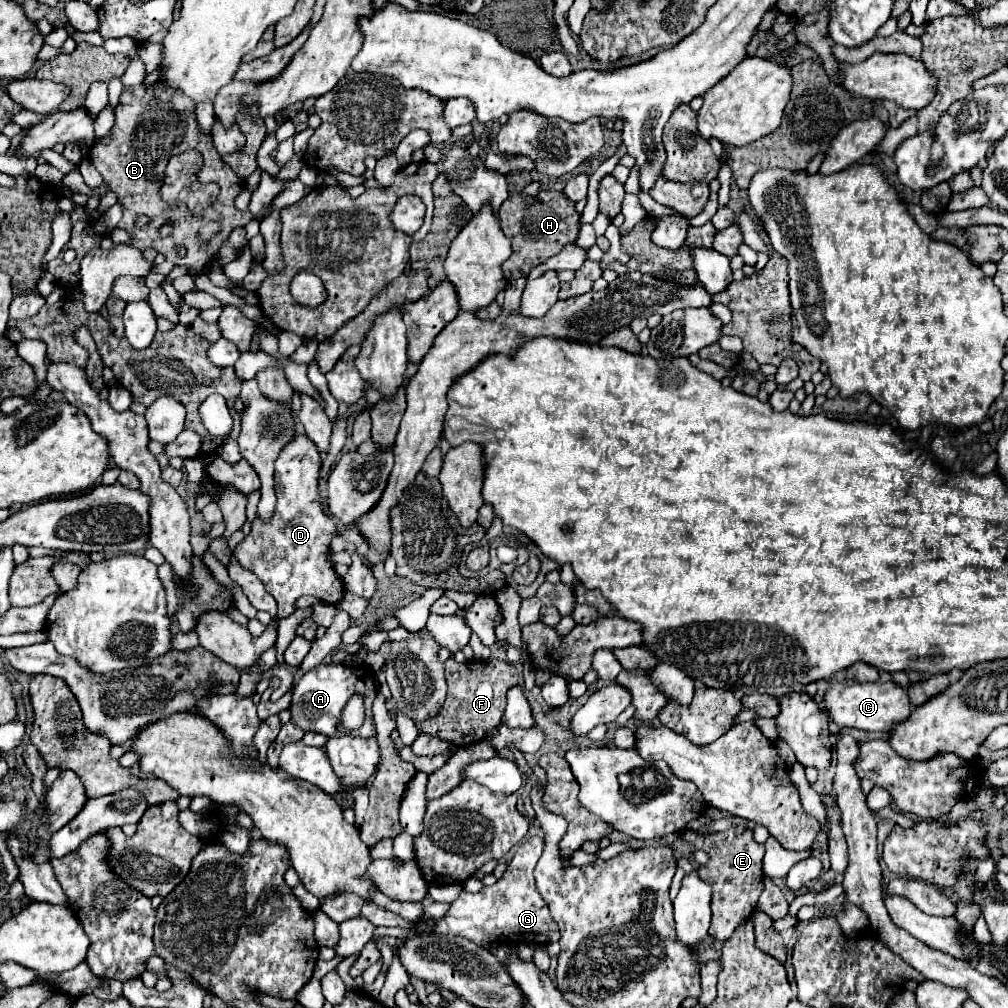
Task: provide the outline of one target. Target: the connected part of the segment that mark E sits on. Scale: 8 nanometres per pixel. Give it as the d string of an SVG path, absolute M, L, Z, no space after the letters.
M739 824L725 832L711 832L707 836L697 836L695 832L683 832L683 838L711 856L707 866L699 868L699 876L713 888L711 936L715 940L725 942L727 938L731 938L733 930L741 926L741 922L749 920L751 912L757 906L759 894L763 892L763 878L765 878L763 852L765 850L761 844L753 840L753 830L747 824Z

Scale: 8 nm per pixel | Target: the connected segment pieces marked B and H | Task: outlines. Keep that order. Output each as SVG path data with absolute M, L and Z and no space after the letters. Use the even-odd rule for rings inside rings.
M163 82L151 86L139 84L123 90L119 104L115 108L115 124L109 130L109 134L103 136L101 142L97 142L89 150L89 160L99 170L99 174L109 184L109 188L117 194L119 204L123 204L123 218L119 222L119 228L131 234L133 246L139 250L153 246L167 260L189 266L191 272L201 274L207 268L207 264L217 256L229 232L237 226L245 226L251 220L251 212L241 212L235 208L235 198L243 190L243 182L237 178L237 174L233 174L233 170L229 170L229 166L225 166L225 162L219 162L219 152L215 150L211 136L199 130L195 118L195 102L189 100L185 94L177 92L175 88L165 86ZM197 146L199 152L205 156L205 164L199 170L199 180L215 180L215 184L221 188L219 198L209 208L205 208L199 216L189 214L185 208L171 208L159 196L167 162L173 156L193 150ZM141 214L149 216L149 224L137 228L135 220ZM167 222L173 222L173 232L169 236L161 236L159 228ZM209 222L219 222L221 228L209 242L201 242L199 228ZM177 248L185 248L187 256L179 258Z
M541 190L537 198L511 194L509 202L501 206L499 216L501 216L501 230L513 244L513 254L503 262L503 274L507 282L527 278L531 268L559 254L561 248L565 244L571 244L579 234L579 212L563 192Z

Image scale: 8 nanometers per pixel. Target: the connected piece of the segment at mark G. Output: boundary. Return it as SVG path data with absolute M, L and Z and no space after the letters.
M531 836L517 848L503 878L499 878L493 886L487 886L477 894L469 894L463 890L459 898L451 902L447 914L435 920L433 934L463 936L471 942L477 942L479 946L517 944L517 942L527 942L527 944L557 942L561 938L557 922L553 920L549 906L537 892L533 878L533 870L537 860L541 858L541 852L543 852L543 838Z

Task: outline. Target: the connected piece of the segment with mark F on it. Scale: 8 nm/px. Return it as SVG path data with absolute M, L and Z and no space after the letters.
M451 656L445 662L445 678L449 684L447 700L435 718L417 722L421 734L437 736L441 740L453 742L457 746L473 744L485 740L497 726L503 722L505 712L505 694L509 688L517 686L517 668L503 660L485 660L485 662L455 662Z

